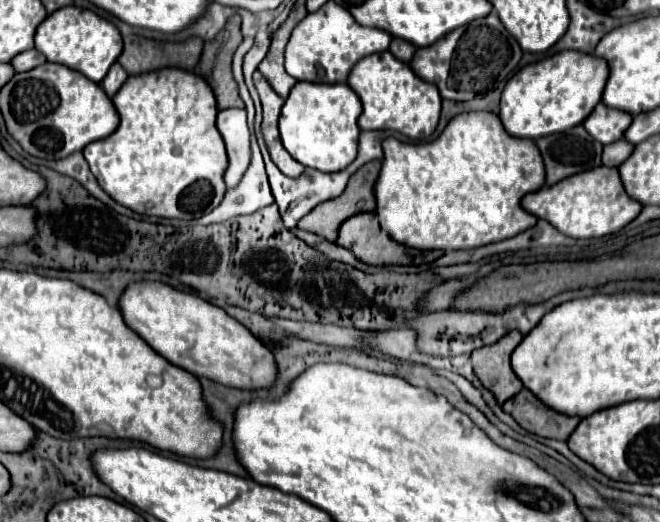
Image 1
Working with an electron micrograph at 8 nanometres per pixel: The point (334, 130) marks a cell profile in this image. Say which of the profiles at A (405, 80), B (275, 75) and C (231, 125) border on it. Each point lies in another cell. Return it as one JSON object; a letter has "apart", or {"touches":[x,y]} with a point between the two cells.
{"A":{"touches":[360,102]},"B":{"touches":[290,90]},"C":"apart"}

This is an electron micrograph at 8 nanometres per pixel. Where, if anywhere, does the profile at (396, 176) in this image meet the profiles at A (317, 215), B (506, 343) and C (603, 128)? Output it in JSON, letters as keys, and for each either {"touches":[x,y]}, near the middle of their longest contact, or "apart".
{"A":{"touches":[374,185]},"B":"apart","C":"apart"}

